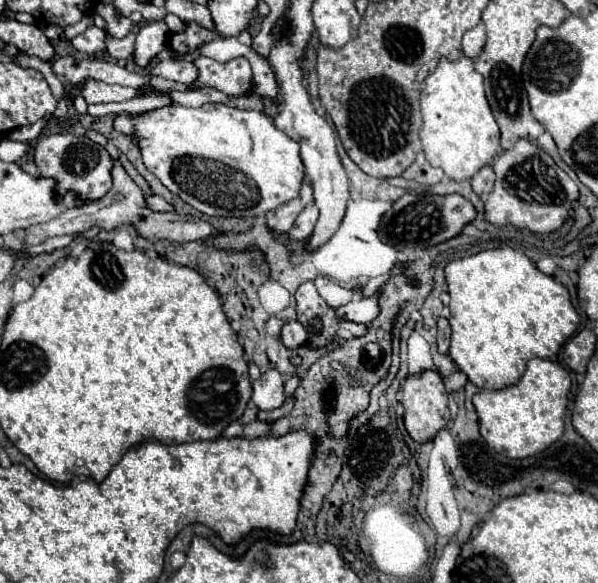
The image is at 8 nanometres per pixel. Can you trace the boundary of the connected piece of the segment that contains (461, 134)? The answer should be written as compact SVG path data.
M461 57L459 61L447 61L441 59L437 69L425 79L425 89L421 93L421 115L423 115L423 127L421 127L421 151L425 153L425 159L433 165L445 171L445 175L453 181L467 181L471 179L481 167L489 165L493 157L499 153L499 127L491 115L485 91L483 91L483 77L475 71L473 61L469 57Z

